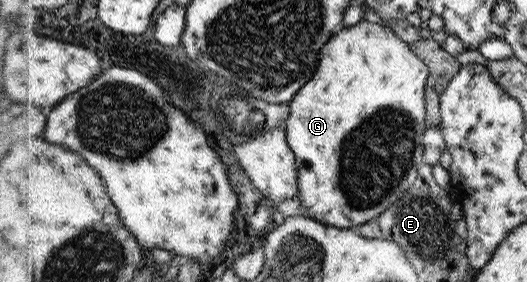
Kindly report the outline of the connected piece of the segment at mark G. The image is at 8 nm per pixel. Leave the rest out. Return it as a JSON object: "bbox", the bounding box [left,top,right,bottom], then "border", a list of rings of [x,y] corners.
{"bbox":[285,19,430,228],"border":[[[379,19],[361,20],[354,26],[343,27],[338,32],[332,44],[324,46],[319,53],[318,70],[312,78],[304,84],[299,94],[291,100],[291,108],[288,110],[285,124],[287,129],[287,141],[294,150],[296,164],[298,165],[298,200],[306,208],[305,216],[322,224],[334,225],[336,228],[358,228],[358,226],[382,215],[392,203],[395,203],[408,188],[416,181],[416,168],[422,162],[422,134],[426,130],[424,126],[424,86],[427,86],[430,69],[419,55],[411,48],[410,44],[398,38],[388,26],[384,26]]]}

